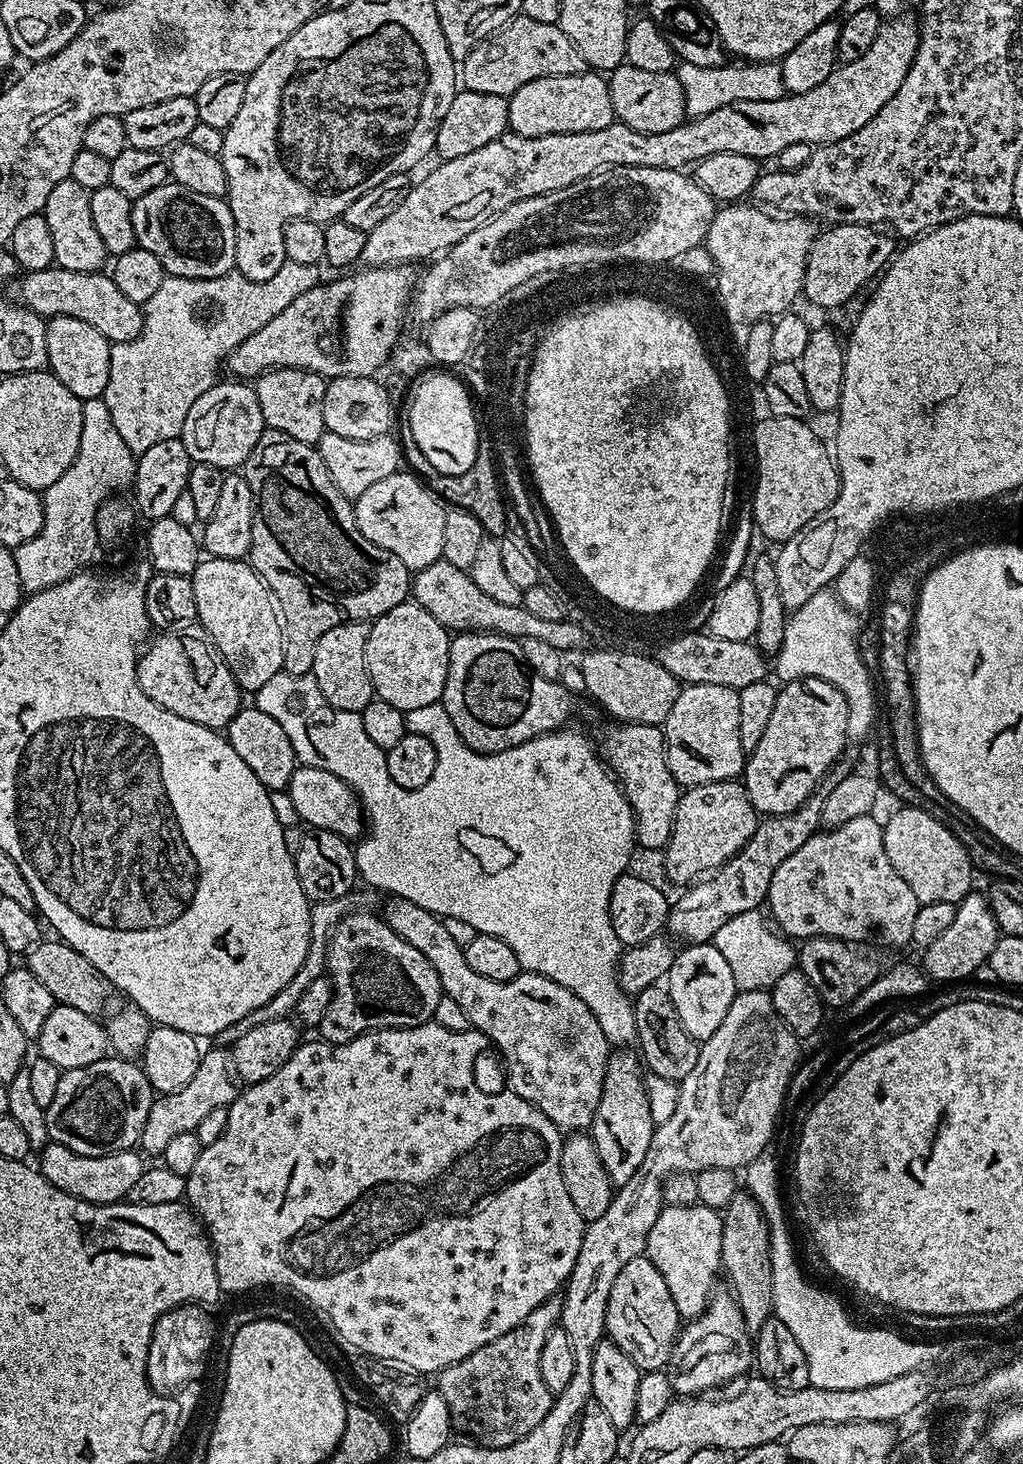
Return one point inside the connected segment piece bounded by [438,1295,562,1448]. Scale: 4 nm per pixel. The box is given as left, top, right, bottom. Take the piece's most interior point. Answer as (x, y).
(496, 1396)

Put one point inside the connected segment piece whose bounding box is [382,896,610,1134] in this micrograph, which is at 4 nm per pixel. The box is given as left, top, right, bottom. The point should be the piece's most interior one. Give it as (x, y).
(556, 1052)

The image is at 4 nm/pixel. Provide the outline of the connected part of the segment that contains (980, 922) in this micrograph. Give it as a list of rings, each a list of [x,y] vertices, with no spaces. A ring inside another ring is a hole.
[[[978,892],[968,893],[956,907],[954,923],[949,929],[923,951],[921,968],[931,981],[954,982],[972,975],[987,963],[996,948],[1002,933],[987,902],[987,897]]]

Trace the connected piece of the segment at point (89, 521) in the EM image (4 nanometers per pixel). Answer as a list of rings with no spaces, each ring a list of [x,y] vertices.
[[[103,399],[83,401],[84,413],[82,414],[82,442],[78,442],[78,454],[74,462],[54,482],[54,486],[45,488],[42,493],[44,501],[44,521],[42,530],[30,542],[19,544],[12,552],[14,562],[18,566],[18,578],[20,587],[25,593],[31,594],[41,592],[66,578],[70,578],[75,572],[81,571],[85,567],[84,559],[92,556],[98,549],[96,539],[96,515],[98,510],[104,505],[119,488],[127,489],[131,485],[136,474],[137,457],[133,455],[130,446],[122,440],[122,435],[118,434],[118,429],[114,426],[110,410],[104,404]]]

